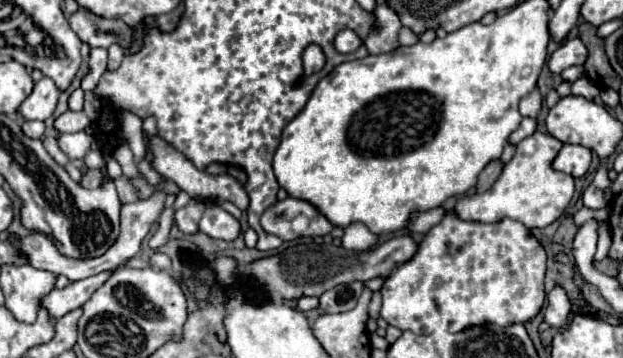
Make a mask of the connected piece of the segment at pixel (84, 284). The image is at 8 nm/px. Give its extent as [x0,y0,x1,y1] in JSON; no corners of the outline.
[39,271,111,319]

